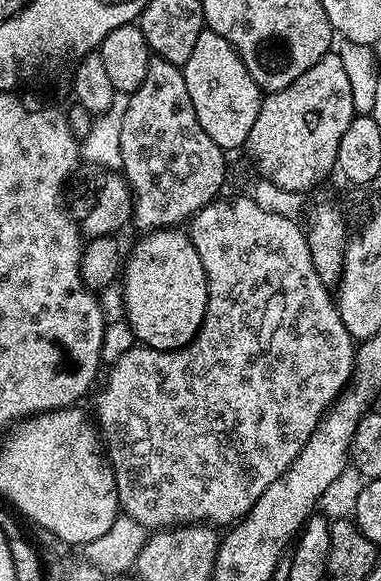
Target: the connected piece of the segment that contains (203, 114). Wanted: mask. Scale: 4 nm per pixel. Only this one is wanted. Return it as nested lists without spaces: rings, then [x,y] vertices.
[[[204,28],[183,69],[187,92],[191,95],[191,104],[195,104],[195,116],[199,116],[199,124],[203,124],[203,132],[207,132],[221,150],[232,152],[240,146],[242,149],[248,143],[255,116],[259,116],[263,91],[255,84],[238,50],[214,30]]]

